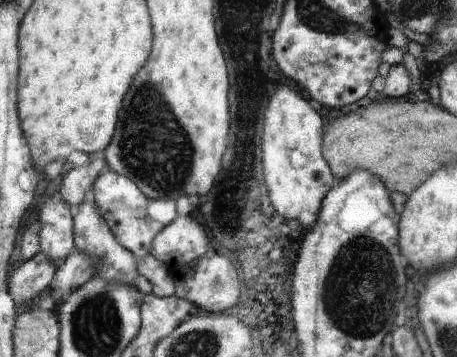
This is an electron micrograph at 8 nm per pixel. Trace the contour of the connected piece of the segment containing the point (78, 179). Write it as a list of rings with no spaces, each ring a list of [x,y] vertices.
[[[94,155],[90,163],[85,166],[70,165],[61,177],[59,197],[67,202],[73,211],[90,197],[92,187],[98,180],[102,168],[107,166],[106,158],[96,157]]]

